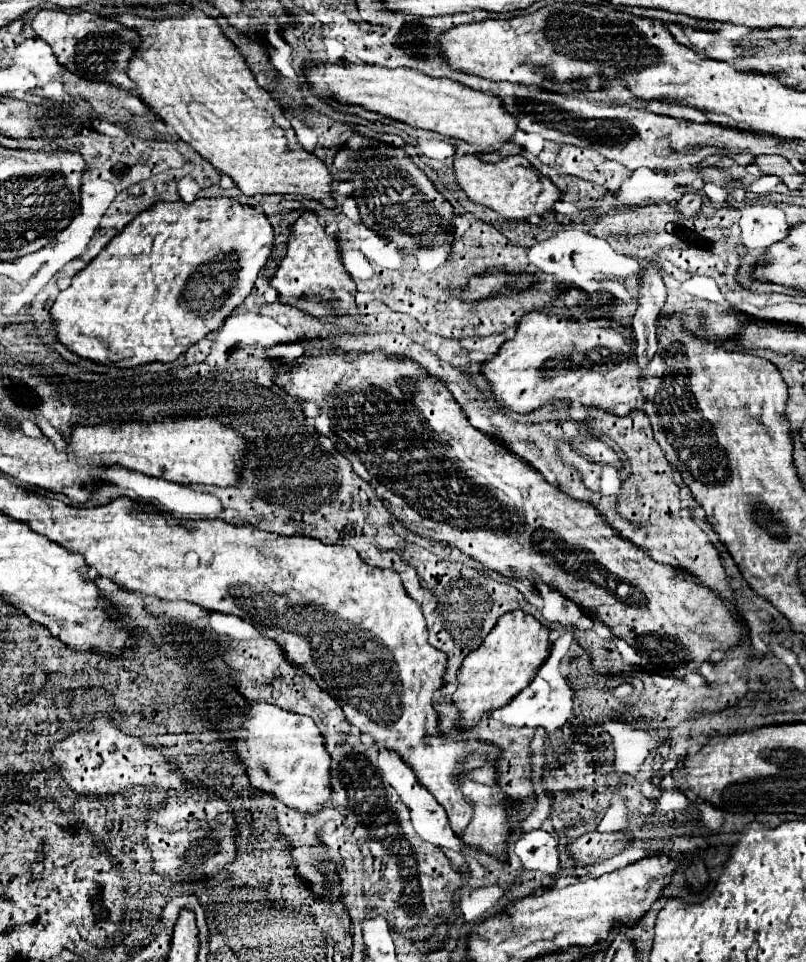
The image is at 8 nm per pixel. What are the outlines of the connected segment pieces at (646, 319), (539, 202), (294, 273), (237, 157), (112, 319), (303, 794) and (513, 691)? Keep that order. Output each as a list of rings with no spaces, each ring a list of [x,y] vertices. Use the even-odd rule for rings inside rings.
[[[647,269],[641,275],[641,291],[639,291],[639,307],[633,317],[633,333],[637,341],[635,349],[635,365],[645,369],[653,355],[657,353],[657,319],[659,311],[665,303],[667,291],[661,281],[657,269]]]
[[[463,155],[455,159],[453,169],[459,187],[471,201],[497,211],[505,219],[525,221],[531,215],[543,215],[561,199],[561,191],[555,187],[555,183],[541,175],[523,155],[509,155],[497,163],[485,163],[477,155]]]
[[[305,211],[293,225],[287,255],[281,259],[275,277],[271,279],[271,287],[277,289],[279,301],[289,303],[303,313],[311,313],[321,321],[335,323],[337,317],[359,319],[359,307],[355,303],[357,285],[351,275],[345,271],[339,253],[337,235],[327,235],[323,225],[313,211]],[[313,303],[313,307],[309,307]]]
[[[193,11],[185,17],[171,17],[159,21],[157,25],[141,27],[139,35],[143,39],[143,47],[137,49],[127,71],[127,75],[135,81],[137,95],[203,159],[207,159],[217,171],[229,175],[241,193],[291,193],[317,199],[325,207],[335,207],[331,197],[331,175],[325,163],[313,153],[305,151],[299,141],[297,149],[287,149],[287,129],[281,125],[289,125],[289,121],[283,117],[283,111],[271,93],[259,87],[243,55],[223,35],[215,19],[207,17],[203,11]]]
[[[221,195],[221,197],[197,197],[193,203],[157,201],[149,209],[135,215],[135,219],[121,233],[117,233],[105,245],[105,249],[95,259],[89,261],[89,265],[85,269],[81,269],[71,279],[71,285],[59,293],[59,297],[55,299],[55,303],[51,307],[51,317],[57,323],[57,337],[79,357],[87,357],[87,359],[103,363],[103,365],[113,363],[117,367],[135,367],[135,365],[151,363],[151,361],[161,361],[161,363],[175,361],[181,353],[187,351],[189,345],[203,339],[209,331],[219,329],[223,325],[223,321],[229,317],[229,313],[235,311],[247,299],[247,295],[251,293],[251,289],[255,285],[259,271],[263,269],[265,261],[269,259],[269,255],[273,251],[273,241],[275,241],[275,233],[269,223],[269,217],[265,213],[261,213],[259,209],[255,209],[253,205],[241,205],[237,199]]]
[[[263,701],[249,703],[249,709],[249,717],[243,713],[227,717],[221,727],[231,731],[223,735],[223,739],[233,739],[231,747],[241,755],[251,785],[265,793],[273,793],[289,809],[305,815],[319,813],[331,797],[331,755],[327,755],[319,727],[309,717]]]
[[[521,609],[509,611],[497,619],[497,625],[485,637],[483,645],[465,657],[457,675],[459,687],[453,693],[453,703],[459,707],[465,727],[475,725],[483,713],[507,705],[533,681],[533,677],[549,657],[549,635],[549,627],[541,625],[533,615]]]

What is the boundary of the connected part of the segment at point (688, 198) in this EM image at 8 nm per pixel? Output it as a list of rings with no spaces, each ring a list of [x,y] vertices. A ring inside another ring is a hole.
[[[687,191],[685,197],[681,197],[681,199],[677,201],[677,209],[679,209],[683,215],[687,215],[687,217],[697,215],[699,209],[701,209],[701,205],[703,205],[703,197],[699,195],[699,191]]]

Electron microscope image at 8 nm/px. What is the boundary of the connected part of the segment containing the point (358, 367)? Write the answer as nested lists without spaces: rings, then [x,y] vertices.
[[[373,351],[373,353],[345,353],[345,355],[319,355],[319,357],[299,357],[295,359],[295,363],[301,365],[299,371],[283,371],[277,375],[275,383],[279,387],[283,387],[291,397],[299,399],[299,403],[305,409],[305,415],[311,417],[315,421],[315,429],[317,433],[329,437],[335,445],[335,449],[347,457],[353,465],[353,471],[367,481],[377,497],[385,503],[385,507],[395,515],[397,521],[401,521],[409,531],[433,539],[433,541],[445,541],[453,547],[457,547],[461,553],[473,557],[475,561],[479,561],[481,565],[495,569],[501,575],[507,577],[527,577],[531,581],[543,581],[547,583],[551,589],[557,589],[561,595],[565,595],[567,599],[575,601],[577,605],[581,605],[581,609],[585,613],[591,613],[593,609],[597,611],[597,615],[601,617],[601,621],[611,629],[611,633],[623,641],[627,641],[641,657],[643,657],[643,665],[651,663],[655,667],[675,667],[677,663],[685,663],[685,661],[693,661],[693,663],[703,663],[709,661],[711,653],[715,649],[725,651],[729,647],[733,647],[739,641],[739,625],[733,619],[733,615],[727,611],[727,605],[713,595],[711,589],[695,583],[695,581],[683,581],[673,573],[673,567],[663,565],[653,561],[647,551],[631,545],[627,539],[619,537],[609,525],[607,521],[597,513],[597,509],[587,503],[587,501],[577,501],[569,495],[565,495],[563,491],[559,491],[557,487],[553,487],[551,483],[545,481],[545,477],[535,471],[529,463],[525,463],[521,457],[507,453],[503,447],[499,447],[495,441],[489,439],[489,435],[481,433],[479,429],[471,427],[465,413],[461,411],[459,403],[453,399],[453,395],[447,391],[447,387],[433,379],[431,375],[427,375],[427,371],[423,367],[419,367],[417,363],[409,361],[409,359],[393,359],[383,355],[381,351]]]

